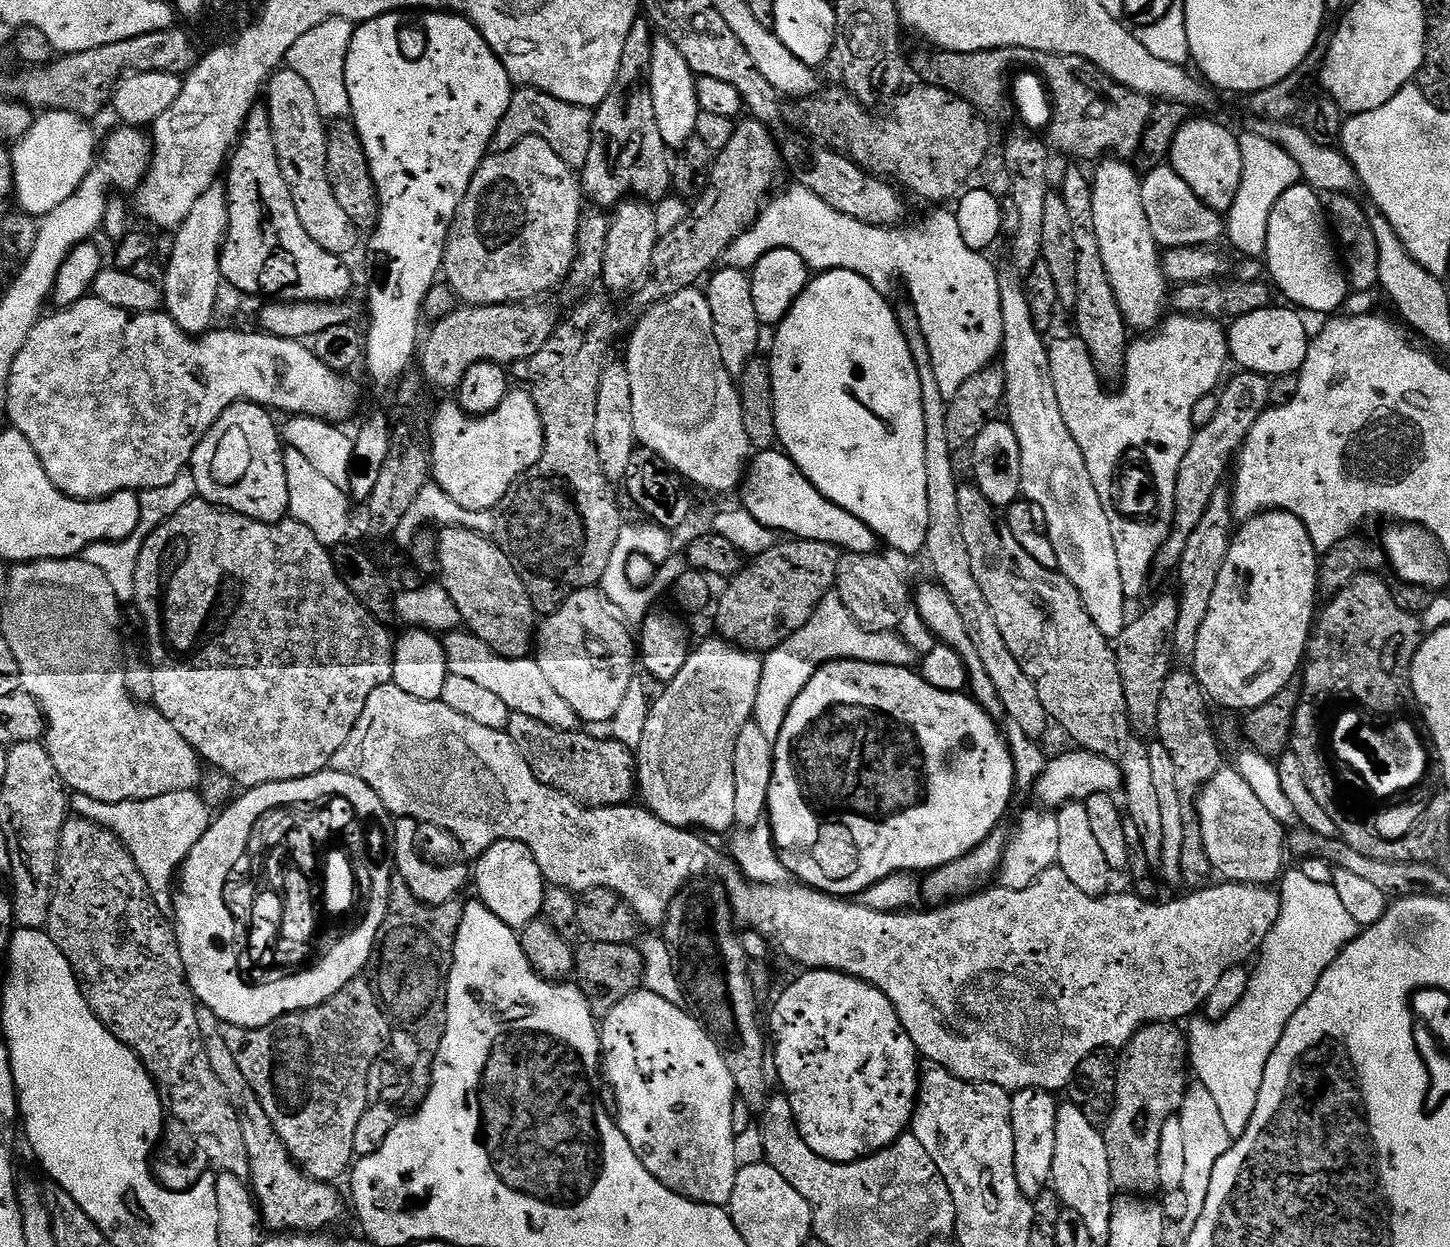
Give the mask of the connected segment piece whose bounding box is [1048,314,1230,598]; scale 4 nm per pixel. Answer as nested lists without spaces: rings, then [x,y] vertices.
[[[1169,315],[1158,334],[1148,334],[1129,343],[1122,377],[1124,389],[1117,396],[1104,392],[1105,381],[1096,372],[1086,346],[1078,338],[1071,339],[1053,343],[1048,353],[1058,410],[1062,410],[1062,422],[1070,426],[1074,442],[1078,442],[1078,450],[1082,450],[1082,458],[1086,458],[1086,470],[1090,470],[1094,490],[1098,490],[1098,498],[1102,498],[1102,510],[1106,510],[1106,518],[1110,518],[1110,534],[1114,534],[1114,550],[1118,550],[1124,595],[1140,596],[1147,590],[1148,579],[1154,573],[1156,555],[1172,532],[1174,486],[1178,482],[1178,466],[1182,466],[1182,458],[1186,458],[1186,450],[1190,450],[1194,402],[1217,391],[1216,379],[1223,374],[1224,363],[1230,360],[1228,334],[1225,325],[1213,318]]]

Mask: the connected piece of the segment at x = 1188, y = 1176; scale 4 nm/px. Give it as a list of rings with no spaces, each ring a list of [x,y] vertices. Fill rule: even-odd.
[[[1196,1082],[1187,1089],[1181,1104],[1178,1118],[1184,1131],[1184,1150],[1186,1153],[1186,1171],[1180,1191],[1186,1194],[1186,1218],[1182,1222],[1185,1229],[1191,1230],[1202,1218],[1202,1206],[1206,1206],[1206,1194],[1210,1194],[1210,1178],[1214,1174],[1214,1166],[1218,1166],[1218,1158],[1226,1154],[1233,1146],[1234,1138],[1230,1130],[1222,1122],[1222,1114],[1218,1114],[1218,1105],[1214,1103],[1210,1090]]]

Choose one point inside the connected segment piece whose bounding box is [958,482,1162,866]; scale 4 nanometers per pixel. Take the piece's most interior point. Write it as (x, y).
(1041, 616)

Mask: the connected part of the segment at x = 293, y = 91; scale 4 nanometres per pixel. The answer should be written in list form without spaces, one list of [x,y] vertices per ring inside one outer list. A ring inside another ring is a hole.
[[[287,66],[272,73],[266,85],[266,107],[270,114],[270,126],[274,130],[274,146],[278,150],[278,166],[282,166],[282,178],[290,186],[290,198],[294,198],[294,210],[302,221],[302,230],[330,254],[341,258],[348,255],[360,244],[362,233],[350,222],[346,210],[338,206],[330,178],[326,170],[326,142],[328,130],[324,115],[314,102],[314,90],[306,81]]]

